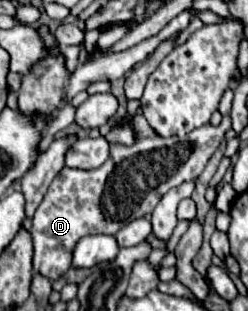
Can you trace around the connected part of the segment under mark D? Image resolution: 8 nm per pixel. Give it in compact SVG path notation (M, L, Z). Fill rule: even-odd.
M134 115L134 117L124 117L120 119L114 127L124 127L126 123L132 125L134 129L134 145L120 145L120 143L110 143L110 159L92 171L82 171L82 169L70 169L64 167L52 181L44 201L40 203L40 207L34 213L32 219L32 241L34 241L34 273L42 273L46 275L50 281L58 279L60 275L64 275L70 269L72 263L72 249L76 245L76 241L84 235L90 233L100 233L100 235L116 235L122 227L122 221L116 221L114 217L124 217L124 225L146 217L154 211L154 207L158 205L158 201L162 199L162 195L172 189L178 187L184 181L190 179L198 179L200 173L204 171L208 159L214 155L214 151L220 147L220 143L226 139L226 131L230 129L230 115L222 117L220 125L204 125L200 129L190 131L190 135L186 137L160 137L148 123L144 115Z

